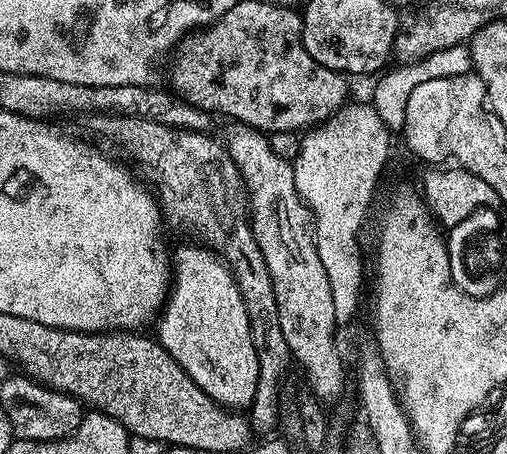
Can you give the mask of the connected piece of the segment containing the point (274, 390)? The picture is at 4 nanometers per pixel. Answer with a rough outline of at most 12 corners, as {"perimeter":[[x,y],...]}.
{"perimeter":[[94,115],[158,184],[165,220],[229,267],[260,379],[255,434],[282,421],[292,358],[246,183],[209,132]]}

